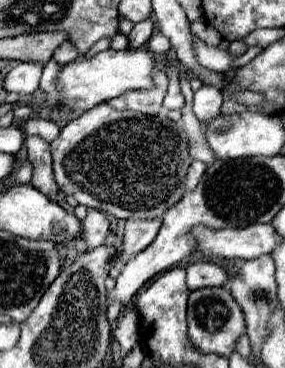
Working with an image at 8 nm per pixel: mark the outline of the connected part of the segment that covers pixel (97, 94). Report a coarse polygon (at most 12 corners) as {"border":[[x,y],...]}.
{"border":[[147,49],[103,51],[59,73],[63,103],[89,111],[151,89]]}

